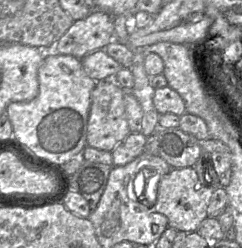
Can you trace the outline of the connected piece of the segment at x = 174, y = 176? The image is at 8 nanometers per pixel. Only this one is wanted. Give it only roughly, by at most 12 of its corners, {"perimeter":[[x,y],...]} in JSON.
{"perimeter":[[194,167],[160,179],[155,210],[179,232],[196,232],[215,189]]}

